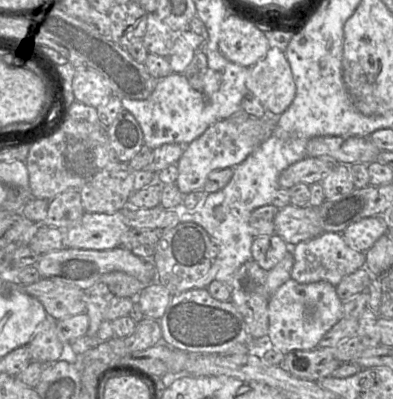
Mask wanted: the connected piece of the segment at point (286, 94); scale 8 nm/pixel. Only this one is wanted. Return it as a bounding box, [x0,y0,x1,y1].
[247,48,296,117]

